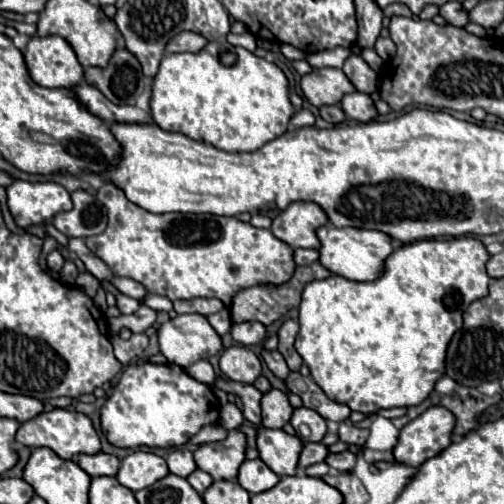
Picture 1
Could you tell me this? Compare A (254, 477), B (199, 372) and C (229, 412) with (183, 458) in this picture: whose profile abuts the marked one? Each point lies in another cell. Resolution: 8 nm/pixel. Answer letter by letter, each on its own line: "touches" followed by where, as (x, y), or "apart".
A: apart
B: apart
C: apart

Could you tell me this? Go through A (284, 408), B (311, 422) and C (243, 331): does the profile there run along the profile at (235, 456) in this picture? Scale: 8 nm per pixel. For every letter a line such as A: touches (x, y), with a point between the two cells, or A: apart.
A: apart
B: apart
C: apart

